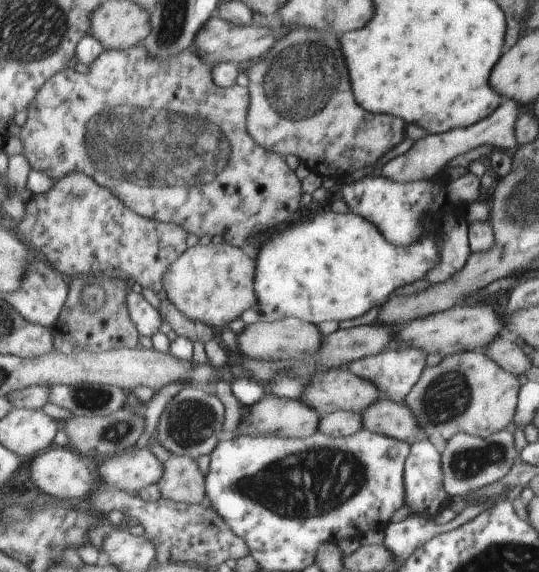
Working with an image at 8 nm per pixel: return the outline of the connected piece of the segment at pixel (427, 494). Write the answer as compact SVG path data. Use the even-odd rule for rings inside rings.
M429 440L416 442L410 447L404 466L405 505L409 508L409 515L421 515L425 519L433 520L444 507L448 507L447 503L450 501L450 496L443 487L440 454Z

